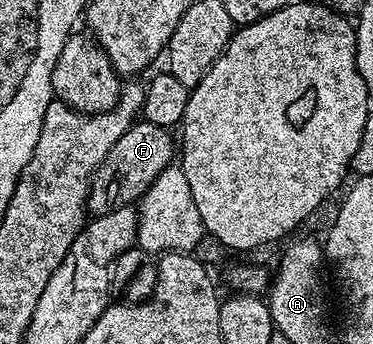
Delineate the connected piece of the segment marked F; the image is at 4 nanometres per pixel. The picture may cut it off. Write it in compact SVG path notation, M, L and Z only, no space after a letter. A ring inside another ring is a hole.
M135 121L126 132L124 137L120 137L120 141L116 141L116 145L112 145L112 149L108 149L108 157L104 157L104 161L96 169L94 179L90 182L90 192L86 198L86 205L91 216L107 215L116 207L124 207L135 204L141 200L143 193L152 185L152 181L156 181L156 177L160 177L160 173L164 173L166 167L171 166L176 159L176 139L174 139L169 130L160 125L152 125L145 121Z

